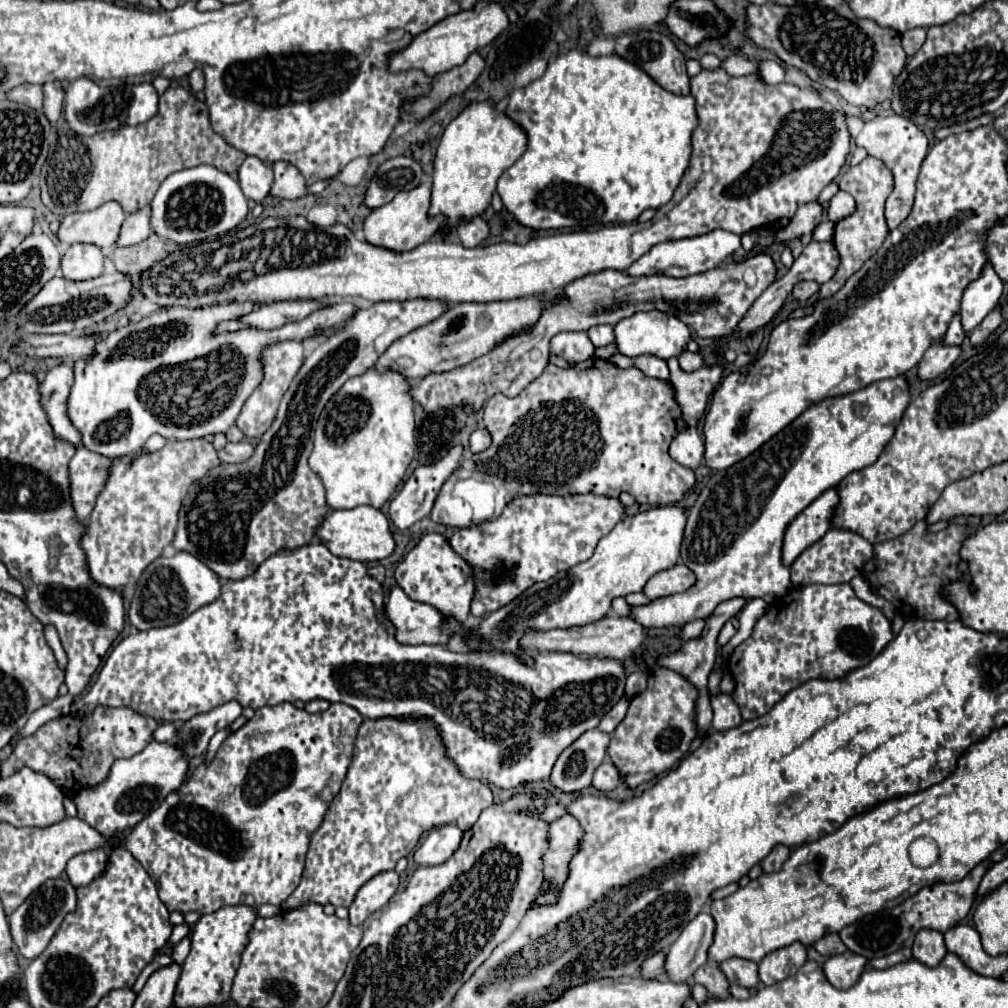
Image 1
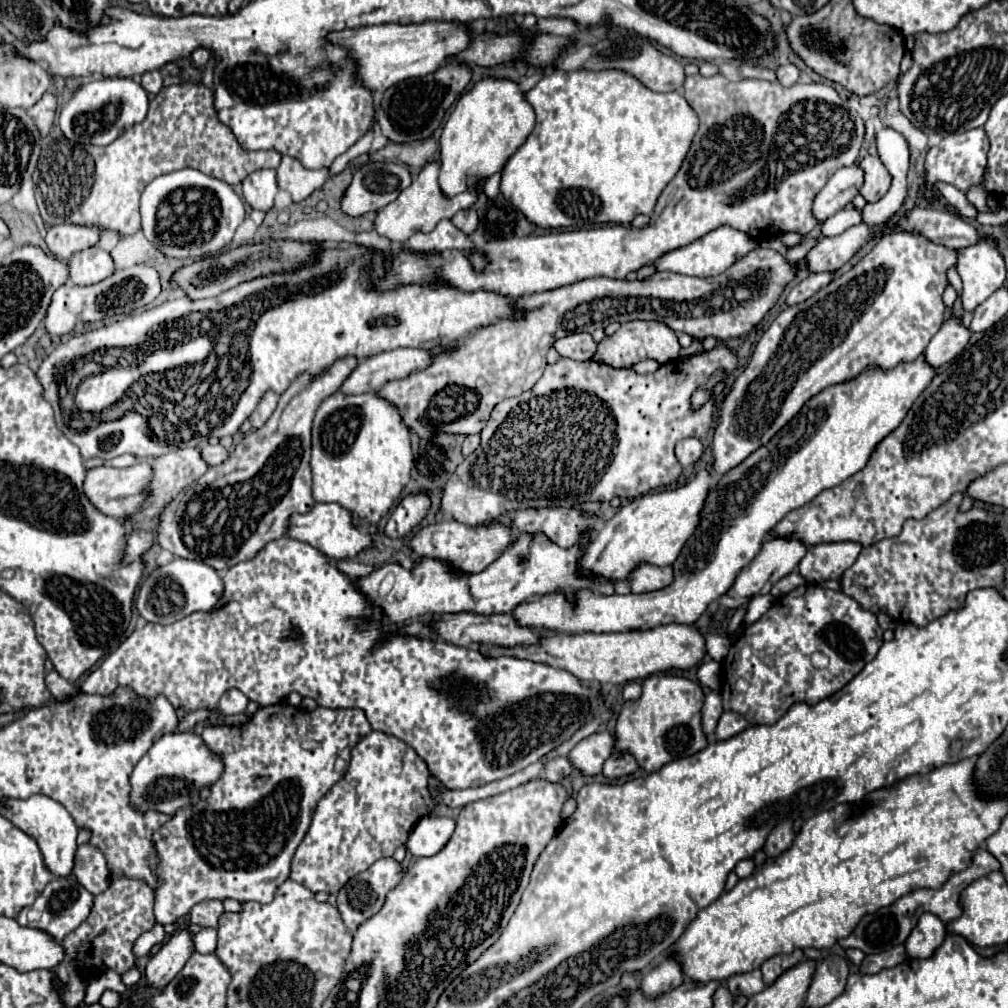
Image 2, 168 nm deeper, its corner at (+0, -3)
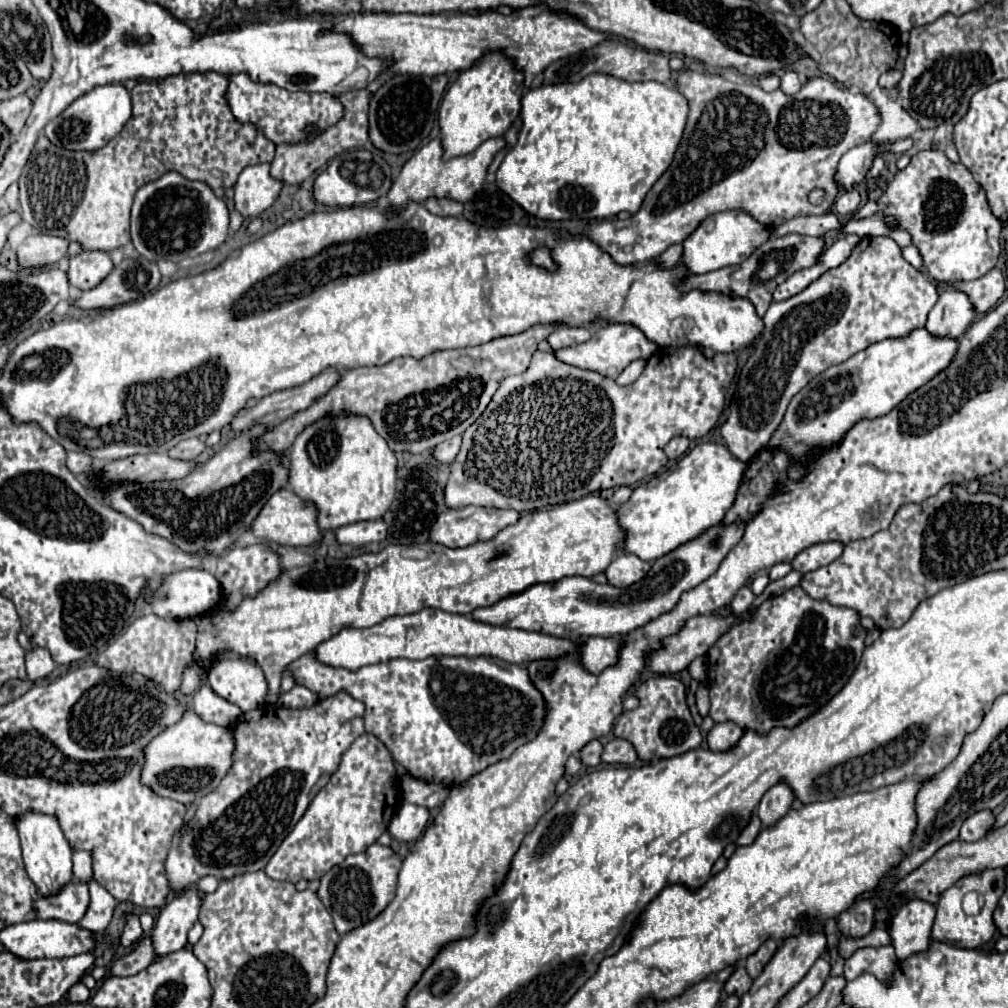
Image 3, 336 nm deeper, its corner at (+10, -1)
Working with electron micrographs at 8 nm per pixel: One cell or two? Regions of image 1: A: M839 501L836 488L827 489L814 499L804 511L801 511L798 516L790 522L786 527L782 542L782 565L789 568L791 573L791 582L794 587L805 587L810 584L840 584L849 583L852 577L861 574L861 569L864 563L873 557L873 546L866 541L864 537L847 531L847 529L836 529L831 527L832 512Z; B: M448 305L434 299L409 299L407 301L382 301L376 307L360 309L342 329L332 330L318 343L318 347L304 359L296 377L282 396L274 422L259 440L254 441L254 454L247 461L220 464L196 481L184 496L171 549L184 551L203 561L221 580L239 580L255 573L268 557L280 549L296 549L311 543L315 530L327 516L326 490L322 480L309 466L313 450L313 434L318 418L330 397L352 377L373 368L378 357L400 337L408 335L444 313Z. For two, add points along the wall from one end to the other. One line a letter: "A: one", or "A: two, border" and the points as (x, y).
A: two, border (831, 527), (810, 544), (791, 563), (789, 568)
B: one

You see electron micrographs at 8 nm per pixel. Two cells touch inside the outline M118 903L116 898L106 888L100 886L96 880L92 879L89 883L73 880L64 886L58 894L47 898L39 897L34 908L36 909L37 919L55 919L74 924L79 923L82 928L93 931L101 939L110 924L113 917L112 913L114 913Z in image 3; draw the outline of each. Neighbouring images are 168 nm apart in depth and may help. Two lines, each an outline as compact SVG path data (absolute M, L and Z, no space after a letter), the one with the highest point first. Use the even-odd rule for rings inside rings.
M92 879L87 885L90 894L90 904L86 915L80 920L79 925L85 930L93 931L101 939L119 902L106 888L100 886L96 880Z
M70 881L58 894L39 897L34 908L37 919L62 920L77 924L86 915L90 904L88 885L82 881Z

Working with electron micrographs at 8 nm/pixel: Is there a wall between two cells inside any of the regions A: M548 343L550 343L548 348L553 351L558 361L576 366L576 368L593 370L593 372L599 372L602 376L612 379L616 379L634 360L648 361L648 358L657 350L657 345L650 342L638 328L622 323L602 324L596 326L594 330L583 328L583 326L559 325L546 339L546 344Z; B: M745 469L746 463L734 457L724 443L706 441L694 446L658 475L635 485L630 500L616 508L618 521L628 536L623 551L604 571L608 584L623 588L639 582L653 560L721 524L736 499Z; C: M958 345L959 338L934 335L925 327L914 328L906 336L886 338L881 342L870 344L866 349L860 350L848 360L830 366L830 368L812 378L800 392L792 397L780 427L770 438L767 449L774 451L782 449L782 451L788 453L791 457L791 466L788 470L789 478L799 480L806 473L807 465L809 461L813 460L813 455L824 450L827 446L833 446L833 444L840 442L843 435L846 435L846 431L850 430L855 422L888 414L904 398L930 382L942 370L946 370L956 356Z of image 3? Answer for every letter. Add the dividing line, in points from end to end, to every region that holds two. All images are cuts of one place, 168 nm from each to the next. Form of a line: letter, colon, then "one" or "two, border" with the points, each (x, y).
A: two, border (592, 330), (592, 334), (585, 341), (552, 350)
B: two, border (623, 551), (635, 553), (640, 558), (651, 562)
C: one

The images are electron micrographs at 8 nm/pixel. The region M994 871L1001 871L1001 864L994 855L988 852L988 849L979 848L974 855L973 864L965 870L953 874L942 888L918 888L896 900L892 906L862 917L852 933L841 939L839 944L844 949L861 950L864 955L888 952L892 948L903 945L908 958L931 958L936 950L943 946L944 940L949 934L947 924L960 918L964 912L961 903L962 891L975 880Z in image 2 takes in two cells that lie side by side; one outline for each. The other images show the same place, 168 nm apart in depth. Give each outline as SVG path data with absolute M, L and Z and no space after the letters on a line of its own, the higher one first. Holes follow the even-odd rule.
M979 848L974 855L973 864L965 868L965 870L953 874L942 888L918 888L896 900L892 906L882 908L878 912L874 912L874 914L862 917L856 928L852 930L852 933L841 939L839 944L844 949L861 950L864 955L878 954L880 952L888 952L892 948L905 944L914 927L918 925L918 919L925 913L938 916L945 924L952 923L957 918L960 918L964 912L961 903L962 891L975 880L994 871L1001 871L1001 864L994 855L988 852L988 849Z
M925 913L918 919L918 925L914 927L905 946L907 957L915 959L931 958L936 950L943 946L946 936L949 934L947 924L938 916Z

